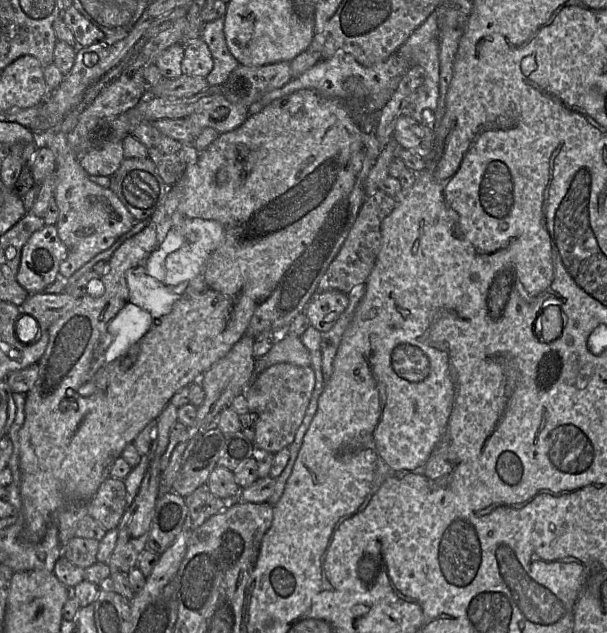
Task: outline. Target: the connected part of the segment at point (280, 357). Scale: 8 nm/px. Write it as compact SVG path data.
M282 331L276 336L272 348L263 357L255 360L255 377L268 367L278 363L310 366L310 353L298 336Z

